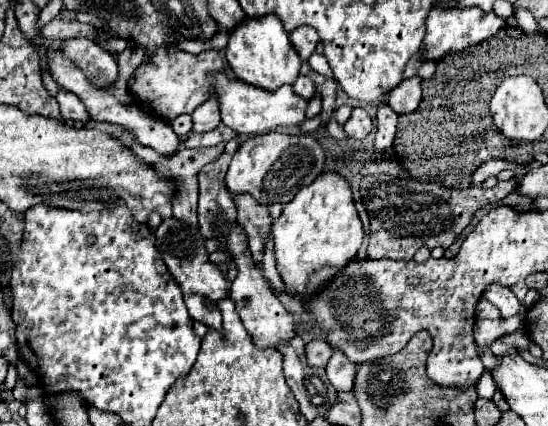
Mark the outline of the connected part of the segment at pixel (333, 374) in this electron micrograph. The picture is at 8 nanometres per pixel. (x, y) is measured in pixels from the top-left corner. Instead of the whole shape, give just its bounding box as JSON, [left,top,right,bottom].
[326,351,356,391]

